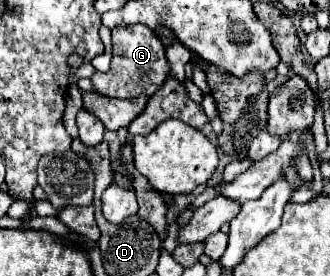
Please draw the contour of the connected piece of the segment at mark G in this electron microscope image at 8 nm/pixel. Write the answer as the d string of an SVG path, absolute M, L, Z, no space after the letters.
M142 24L118 26L112 30L112 66L108 72L96 72L90 80L98 94L110 98L138 98L152 96L168 76L168 62L164 56L164 46L156 34Z

